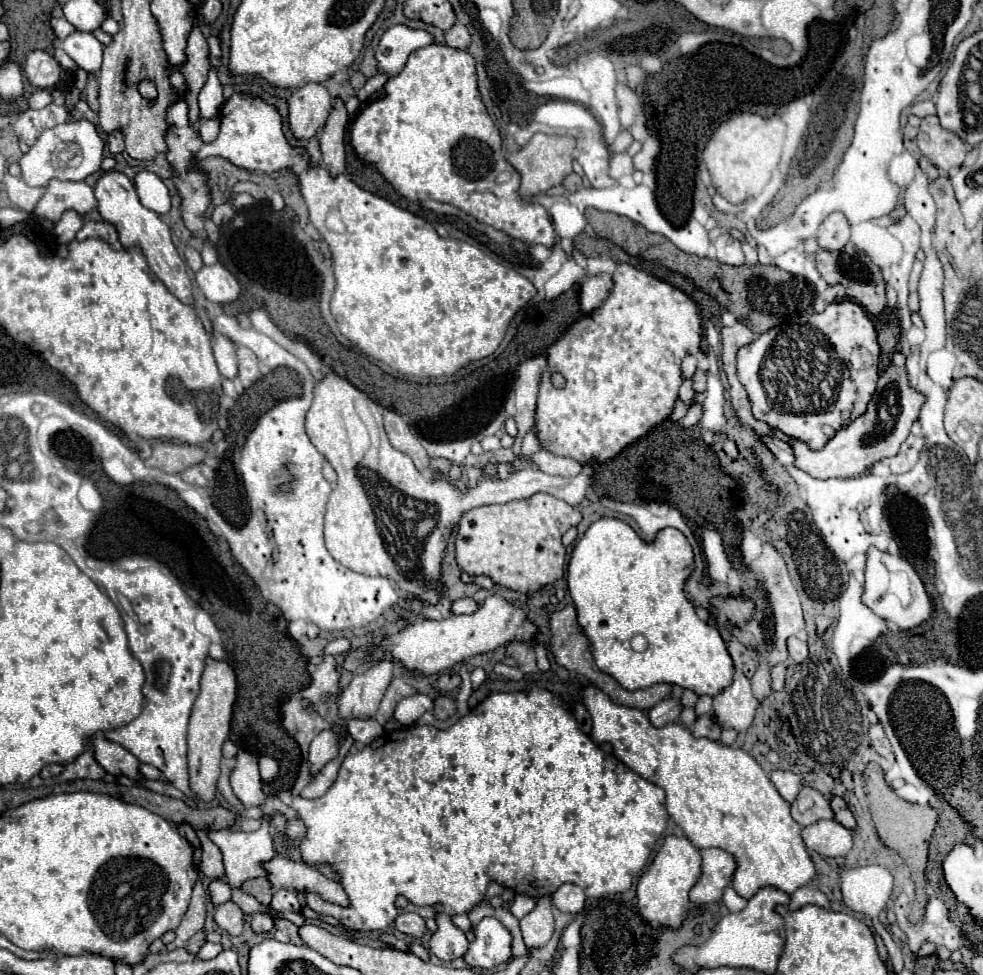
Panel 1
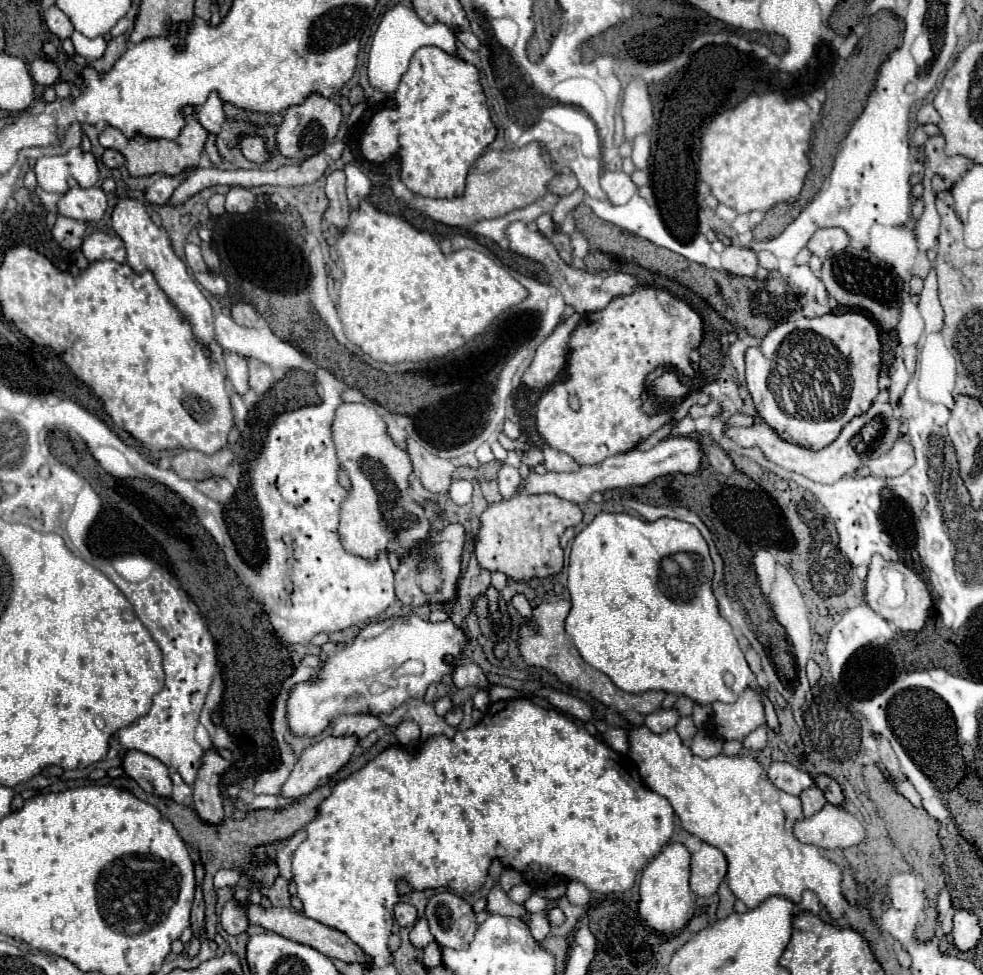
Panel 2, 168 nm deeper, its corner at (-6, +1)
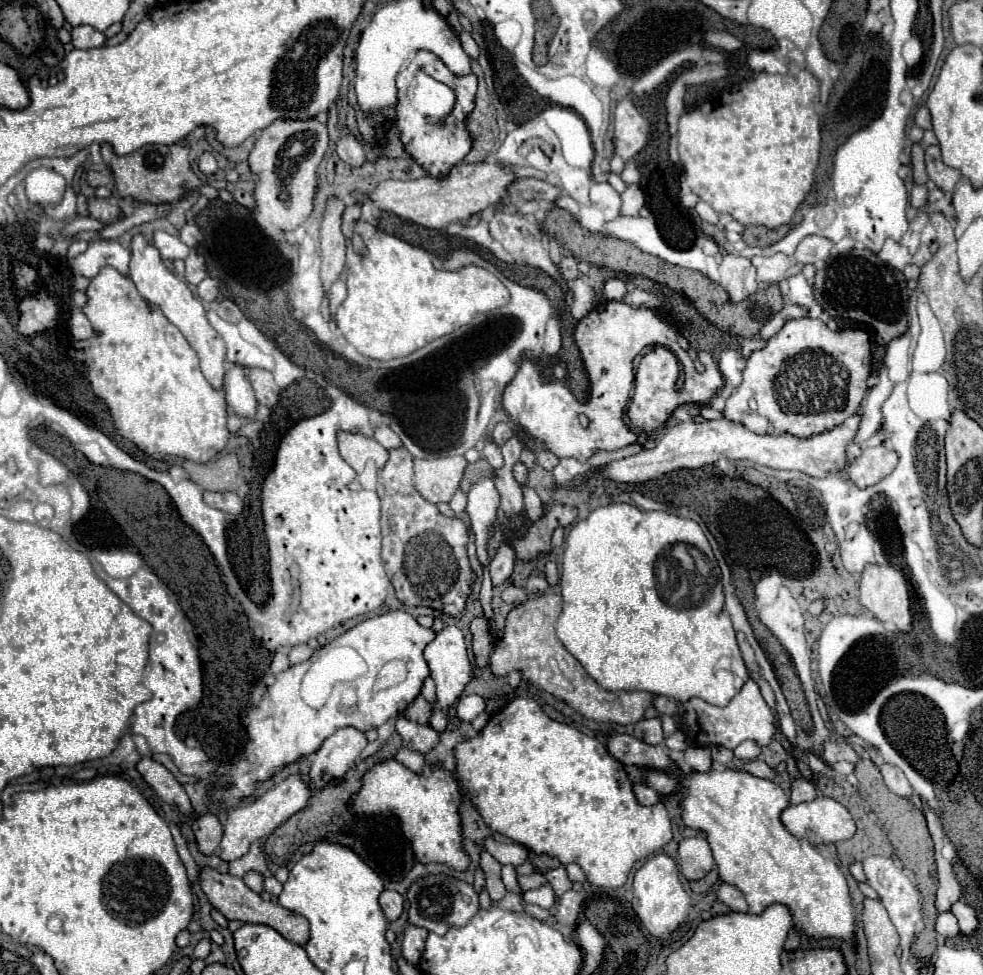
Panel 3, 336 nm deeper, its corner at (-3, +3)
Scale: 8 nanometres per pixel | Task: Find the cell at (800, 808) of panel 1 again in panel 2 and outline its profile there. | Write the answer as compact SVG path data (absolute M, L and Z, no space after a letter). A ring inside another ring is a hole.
M816 786L812 788L806 788L802 794L800 794L800 800L802 800L802 812L804 816L812 816L816 814L824 804L826 804L826 798L824 798L824 792Z

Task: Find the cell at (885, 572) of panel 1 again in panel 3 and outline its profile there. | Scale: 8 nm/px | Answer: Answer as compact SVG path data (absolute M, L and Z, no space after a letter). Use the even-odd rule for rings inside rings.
M869 564L861 574L861 604L881 622L893 622L901 632L909 632L913 628L911 618L911 596L909 596L909 580L905 574L889 564Z

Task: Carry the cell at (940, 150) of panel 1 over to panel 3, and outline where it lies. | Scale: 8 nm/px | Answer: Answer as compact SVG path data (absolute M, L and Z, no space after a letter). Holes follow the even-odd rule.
M927 146L925 148L925 164L927 164L927 174L929 178L943 190L943 192L953 192L957 180L961 178L961 172L947 166L941 160L941 150L939 146Z

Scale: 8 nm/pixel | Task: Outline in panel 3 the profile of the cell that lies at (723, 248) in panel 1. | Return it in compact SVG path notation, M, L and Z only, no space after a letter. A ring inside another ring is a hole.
M727 254L719 270L721 270L721 286L729 292L731 302L741 302L757 290L755 266L751 264L749 258L743 258L739 254Z

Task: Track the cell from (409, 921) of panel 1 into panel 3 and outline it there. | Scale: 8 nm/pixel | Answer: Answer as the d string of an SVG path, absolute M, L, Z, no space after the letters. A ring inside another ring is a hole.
M385 890L381 896L379 896L379 904L387 916L387 920L397 920L403 912L403 898L399 892L391 892L391 890Z

